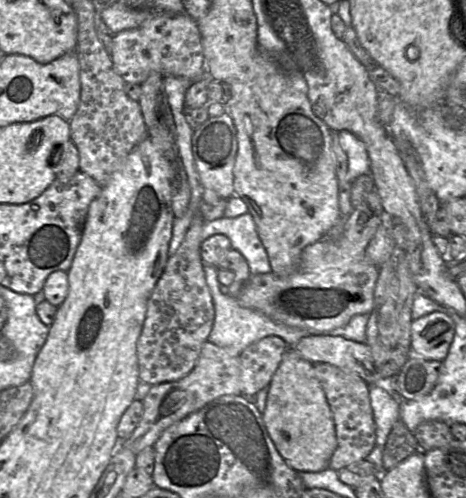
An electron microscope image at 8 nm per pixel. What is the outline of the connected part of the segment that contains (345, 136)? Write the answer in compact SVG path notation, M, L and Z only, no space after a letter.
M343 130L338 132L342 149L348 159L347 180L352 182L370 170L369 156L365 144L353 133Z

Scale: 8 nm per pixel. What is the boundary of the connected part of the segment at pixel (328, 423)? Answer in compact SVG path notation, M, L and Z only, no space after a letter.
M288 346L268 388L267 403L262 417L280 456L290 468L299 473L328 469L337 447L337 439L333 416L315 374L314 364Z

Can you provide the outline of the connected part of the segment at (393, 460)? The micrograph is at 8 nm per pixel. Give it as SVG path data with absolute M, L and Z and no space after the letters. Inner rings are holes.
M398 419L392 427L384 447L384 470L391 470L419 450L419 445L414 434Z

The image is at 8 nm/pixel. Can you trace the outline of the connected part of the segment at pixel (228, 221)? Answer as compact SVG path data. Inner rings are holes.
M250 213L204 221L200 234L201 243L216 234L225 235L230 240L231 247L245 258L251 275L271 272L267 252Z

